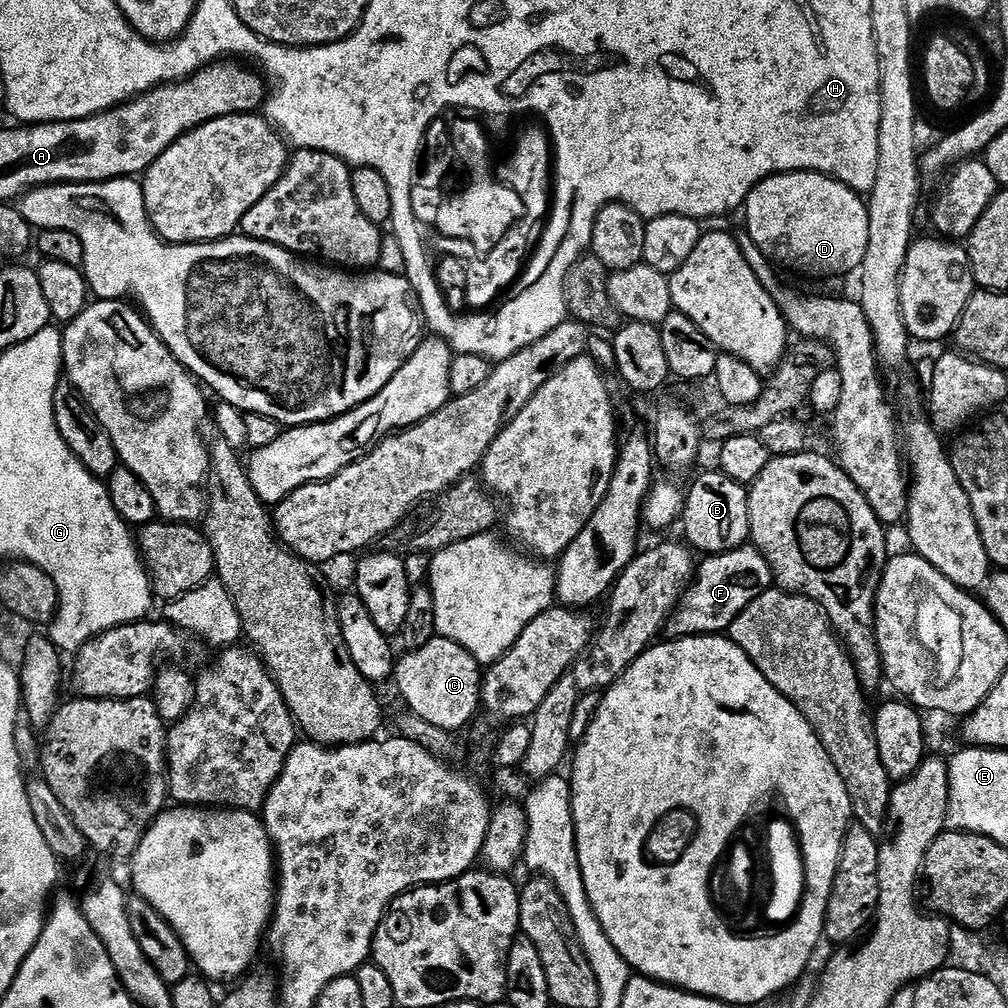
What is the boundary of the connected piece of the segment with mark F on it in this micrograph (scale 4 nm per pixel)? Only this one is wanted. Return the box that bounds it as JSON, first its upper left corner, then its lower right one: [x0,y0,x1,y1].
[677,544,775,634]

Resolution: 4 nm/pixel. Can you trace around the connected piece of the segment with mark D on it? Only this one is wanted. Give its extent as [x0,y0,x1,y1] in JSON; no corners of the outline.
[742,172,871,276]

